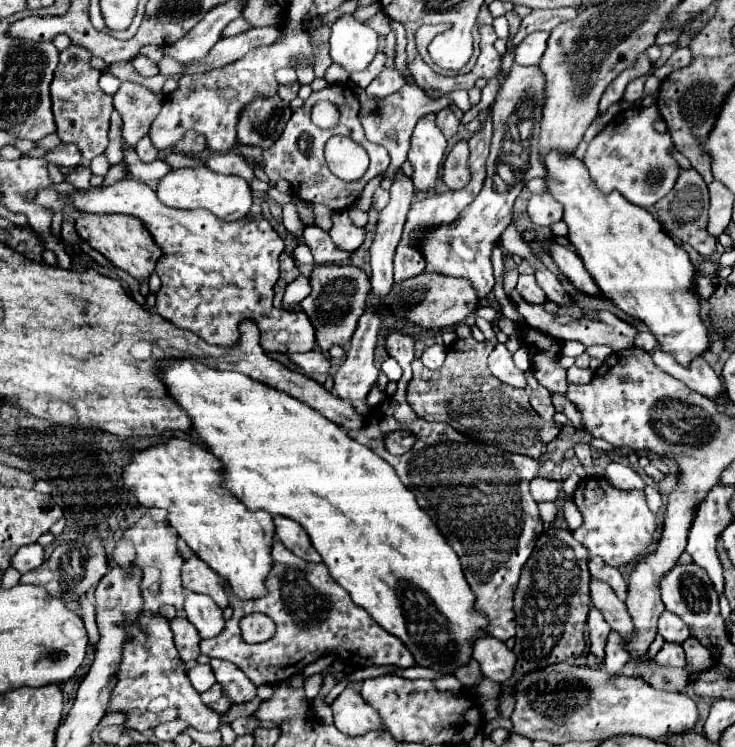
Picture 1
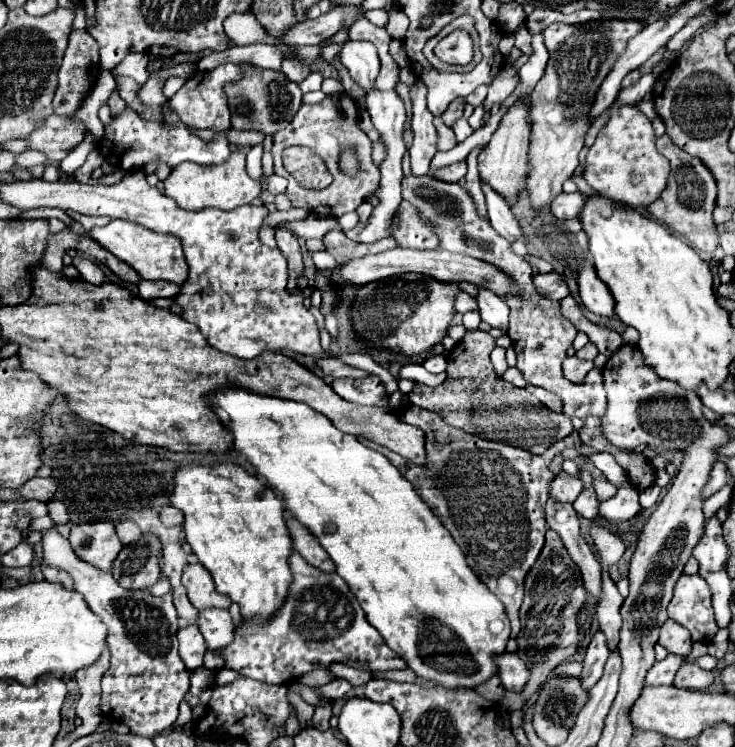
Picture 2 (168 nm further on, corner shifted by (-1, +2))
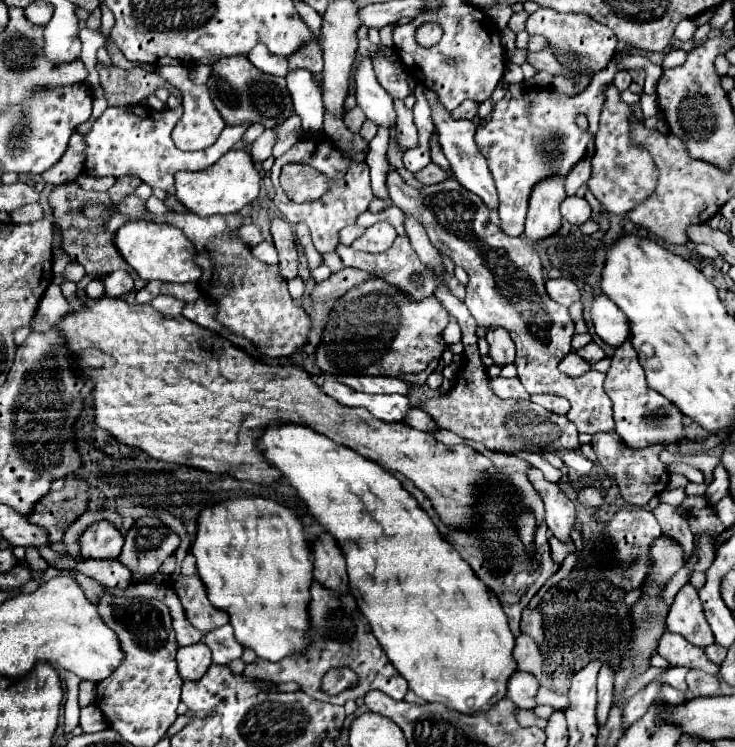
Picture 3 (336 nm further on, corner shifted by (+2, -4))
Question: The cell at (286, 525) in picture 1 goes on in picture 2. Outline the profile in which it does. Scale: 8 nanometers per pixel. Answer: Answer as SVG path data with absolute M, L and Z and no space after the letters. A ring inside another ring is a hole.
M288 516L288 528L294 540L296 552L308 564L320 568L322 572L334 572L334 562L326 556L326 550L318 544L318 540L314 540L314 536L310 536L310 532L306 532L306 528L302 528L302 524L298 524L298 520Z

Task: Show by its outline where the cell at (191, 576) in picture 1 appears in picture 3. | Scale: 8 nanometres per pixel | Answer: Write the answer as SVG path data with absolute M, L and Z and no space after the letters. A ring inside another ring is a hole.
M173 574L169 584L173 588L177 584L177 596L181 598L181 604L187 612L187 620L203 634L229 622L227 612L211 606L209 598L207 598L207 588L197 574L191 574L191 576L183 576L183 574L175 576Z

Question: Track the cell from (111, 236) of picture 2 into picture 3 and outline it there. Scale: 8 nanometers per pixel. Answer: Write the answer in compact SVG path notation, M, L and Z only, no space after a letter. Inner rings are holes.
M129 222L115 232L115 248L123 256L123 260L137 272L143 280L163 280L163 282L197 282L199 266L193 262L195 248L187 240L181 230L175 230L167 224L151 224L151 222Z

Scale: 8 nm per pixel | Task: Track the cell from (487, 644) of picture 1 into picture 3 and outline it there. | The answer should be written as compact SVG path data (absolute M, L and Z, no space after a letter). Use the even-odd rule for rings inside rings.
M515 670L507 682L507 698L515 702L517 708L531 710L535 708L535 694L537 694L537 678L529 672Z

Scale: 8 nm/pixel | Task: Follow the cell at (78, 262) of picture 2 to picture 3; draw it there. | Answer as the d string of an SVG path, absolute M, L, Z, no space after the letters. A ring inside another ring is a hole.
M117 270L109 274L107 278L103 278L103 286L105 286L107 296L121 296L133 290L133 278L125 270Z

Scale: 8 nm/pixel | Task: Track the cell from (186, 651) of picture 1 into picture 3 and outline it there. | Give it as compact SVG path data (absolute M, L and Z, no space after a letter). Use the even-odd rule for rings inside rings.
M203 642L181 646L177 650L177 666L183 680L199 680L211 666L211 650Z

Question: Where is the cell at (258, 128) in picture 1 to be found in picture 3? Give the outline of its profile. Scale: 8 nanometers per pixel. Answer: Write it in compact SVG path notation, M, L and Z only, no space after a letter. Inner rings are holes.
M245 56L239 58L223 58L223 62L217 62L213 66L211 78L207 82L211 90L213 104L217 106L223 120L231 126L245 124L245 122L259 122L265 128L273 128L277 124L283 124L293 114L293 102L285 84L285 78L269 76L251 66Z

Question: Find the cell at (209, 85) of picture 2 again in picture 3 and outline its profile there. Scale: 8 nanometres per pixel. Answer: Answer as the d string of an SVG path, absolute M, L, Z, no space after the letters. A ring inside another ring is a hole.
M159 66L159 68L155 68L155 72L161 78L165 78L171 86L175 86L183 96L183 116L177 122L177 126L173 128L175 146L179 150L203 150L203 148L211 146L219 138L221 130L225 128L225 120L221 118L221 114L217 112L215 104L213 104L213 100L209 98L207 84L195 84L189 78L185 66Z

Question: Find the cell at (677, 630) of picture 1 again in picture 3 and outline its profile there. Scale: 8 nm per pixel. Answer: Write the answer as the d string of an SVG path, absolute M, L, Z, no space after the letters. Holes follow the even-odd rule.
M665 632L659 640L657 654L661 654L671 666L685 666L685 668L697 668L709 674L717 674L719 666L709 662L703 654L703 648L689 644L683 636Z

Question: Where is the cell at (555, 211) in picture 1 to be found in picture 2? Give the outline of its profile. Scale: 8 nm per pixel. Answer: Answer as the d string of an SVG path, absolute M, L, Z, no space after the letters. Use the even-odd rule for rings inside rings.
M574 192L574 194L560 194L556 196L556 200L552 202L550 210L556 218L560 220L566 220L566 218L576 218L580 212L582 212L582 204L584 204L584 196L580 192Z

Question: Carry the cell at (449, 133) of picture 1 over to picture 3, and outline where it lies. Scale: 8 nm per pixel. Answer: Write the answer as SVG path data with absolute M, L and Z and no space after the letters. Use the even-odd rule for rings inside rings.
M465 100L461 106L457 106L457 108L451 112L451 118L465 118L465 120L471 120L475 114L477 114L477 102Z

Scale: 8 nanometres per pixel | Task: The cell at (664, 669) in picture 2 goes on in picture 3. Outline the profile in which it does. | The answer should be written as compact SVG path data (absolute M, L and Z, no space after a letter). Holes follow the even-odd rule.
M653 680L653 682L649 682L643 690L639 690L633 698L627 700L627 704L625 704L625 708L623 708L623 726L625 726L625 728L631 726L633 722L637 722L637 720L649 710L651 702L653 702L653 700L659 696L659 692L661 692L661 686L663 686L663 682Z

